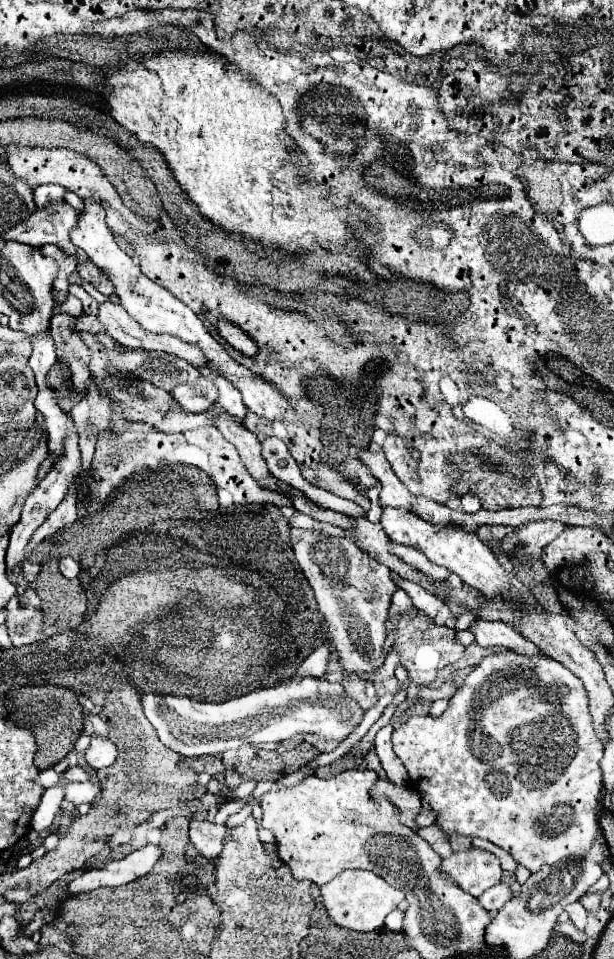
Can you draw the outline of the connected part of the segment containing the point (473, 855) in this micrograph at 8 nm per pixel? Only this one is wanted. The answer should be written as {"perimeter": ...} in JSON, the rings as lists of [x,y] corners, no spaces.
{"perimeter":[[[471,846],[463,852],[453,852],[443,860],[443,872],[451,874],[455,884],[473,896],[481,896],[487,888],[501,880],[499,858],[483,848]]]}

